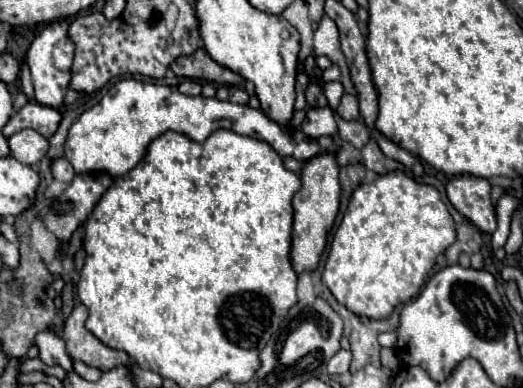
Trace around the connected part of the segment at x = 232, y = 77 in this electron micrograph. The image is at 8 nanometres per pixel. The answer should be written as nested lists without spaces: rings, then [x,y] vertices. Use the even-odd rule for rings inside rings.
[[[202,47],[196,49],[196,53],[192,55],[178,57],[170,67],[178,77],[188,77],[196,81],[212,81],[218,85],[232,85],[232,87],[244,83],[242,75],[218,65]]]

